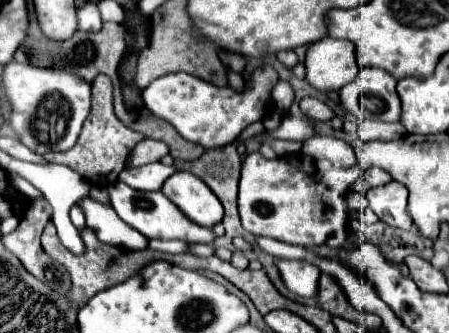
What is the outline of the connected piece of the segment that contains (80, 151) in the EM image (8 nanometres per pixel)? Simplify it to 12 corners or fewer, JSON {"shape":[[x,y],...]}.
{"shape":[[107,76],[91,84],[79,142],[45,154],[91,184],[111,186],[143,134],[113,114]]}

